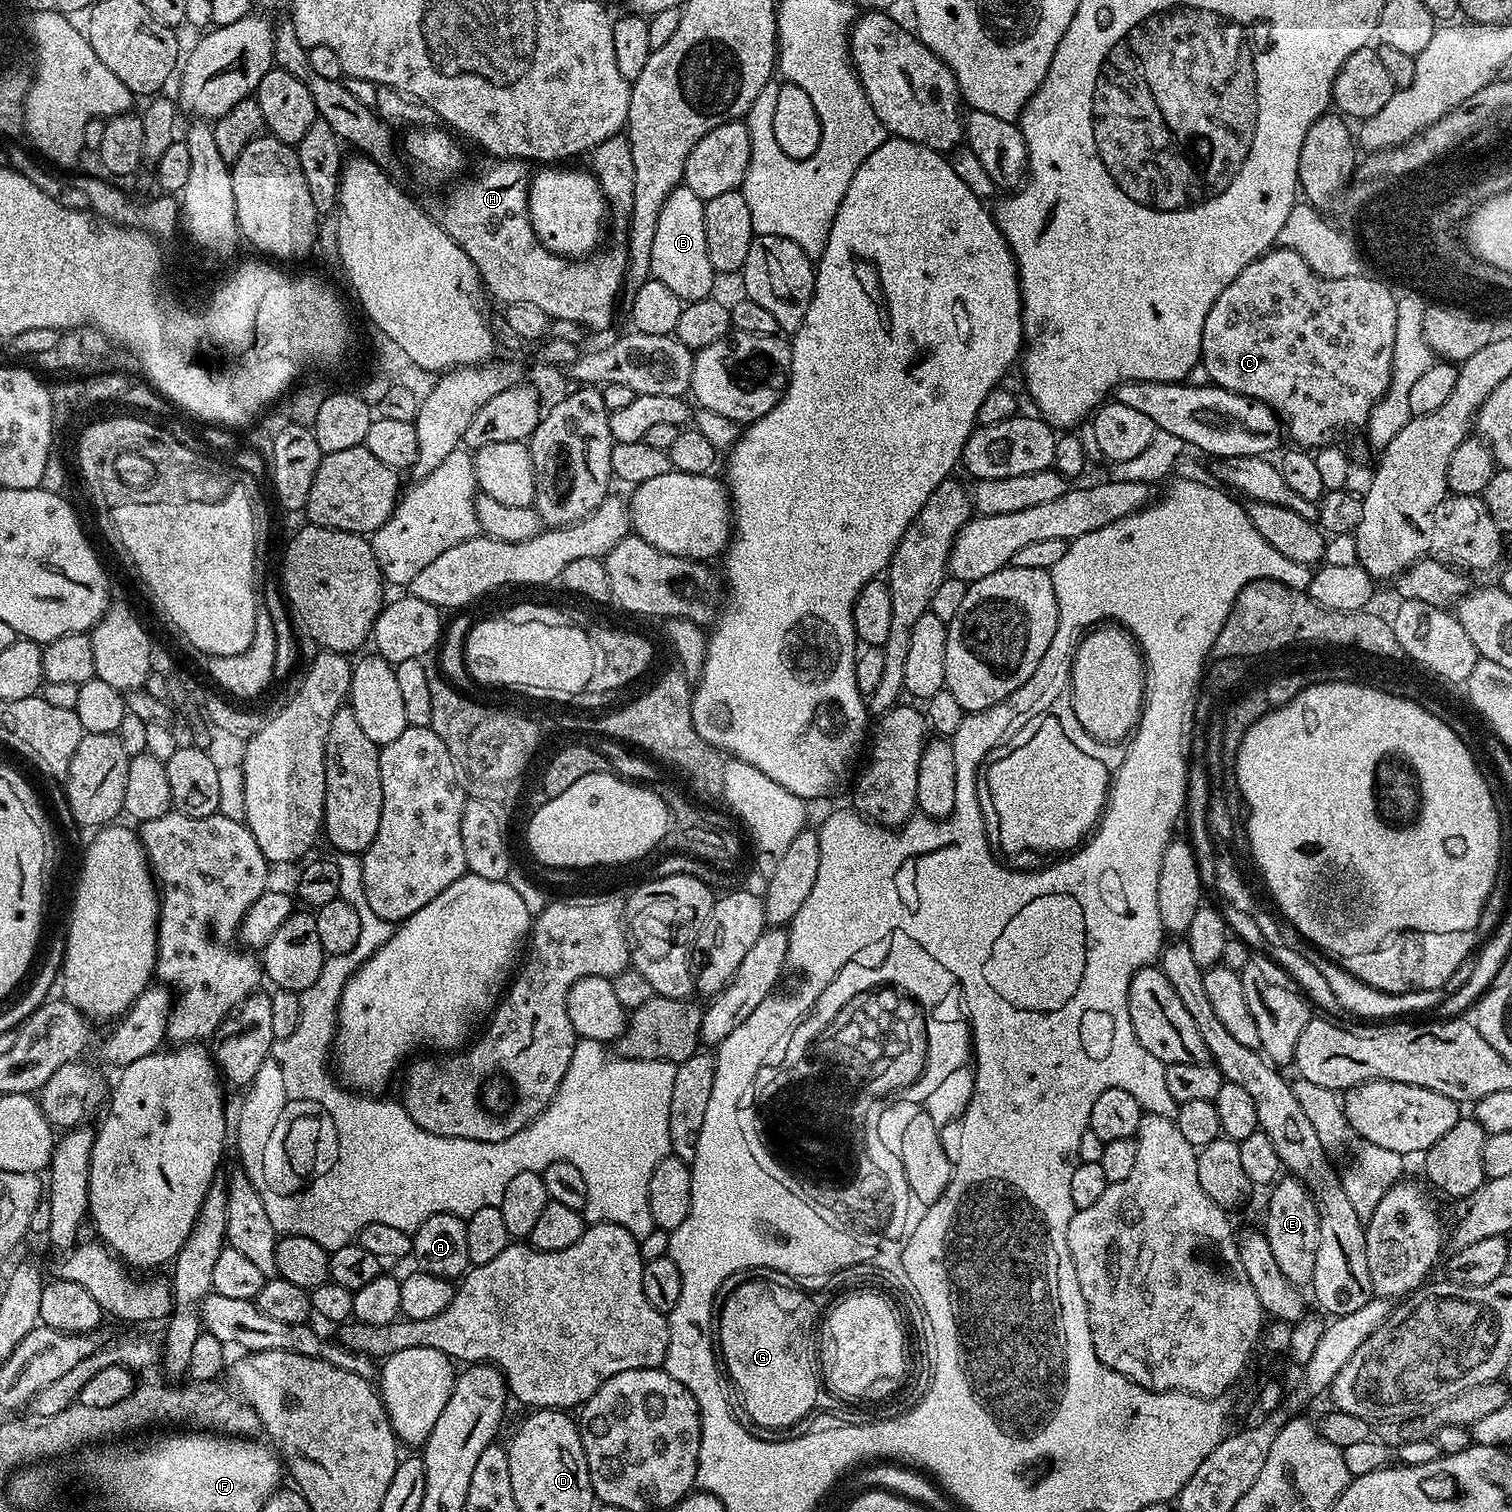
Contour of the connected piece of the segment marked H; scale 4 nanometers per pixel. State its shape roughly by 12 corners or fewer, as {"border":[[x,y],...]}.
{"border":[[492,158],[435,219],[487,295],[608,328],[627,247],[549,252],[529,165]]}

